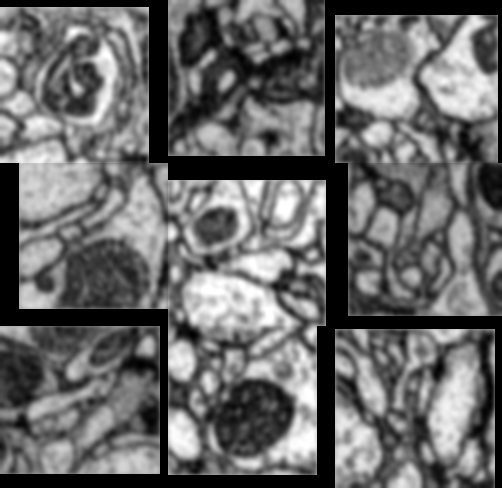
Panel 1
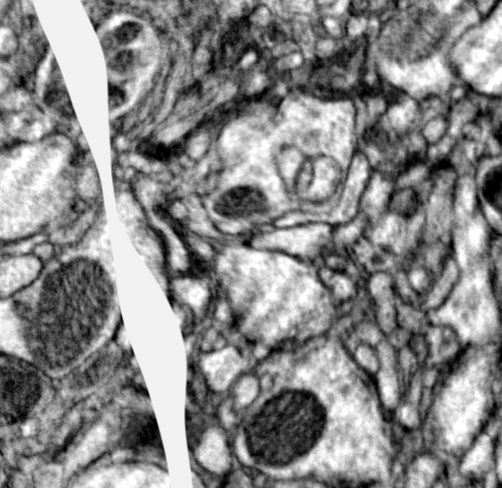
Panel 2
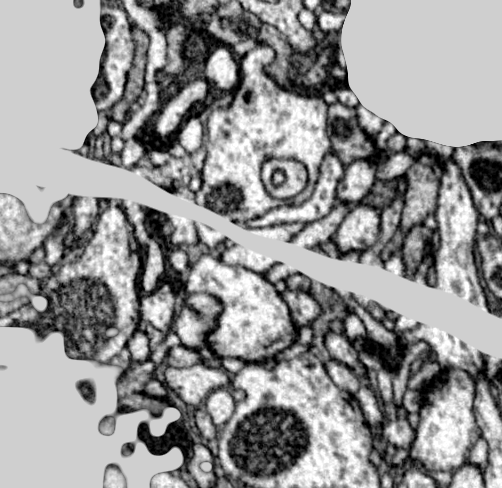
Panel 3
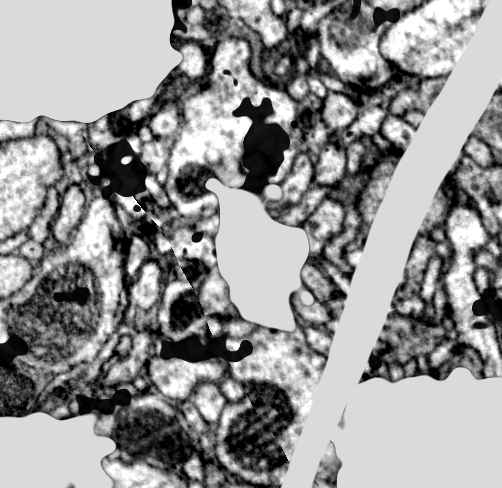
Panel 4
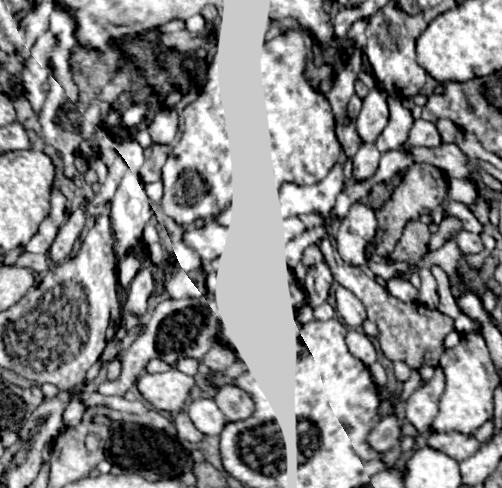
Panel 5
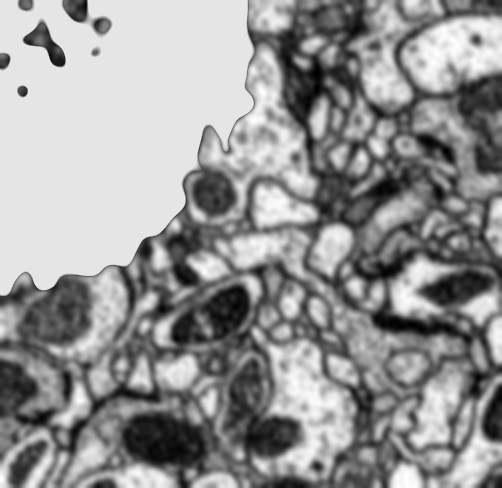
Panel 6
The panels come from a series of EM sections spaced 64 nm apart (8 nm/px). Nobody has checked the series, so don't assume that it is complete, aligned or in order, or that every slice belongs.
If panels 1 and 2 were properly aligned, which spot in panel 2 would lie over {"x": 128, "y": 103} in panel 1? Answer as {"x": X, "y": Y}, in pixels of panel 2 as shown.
{"x": 168, "y": 91}

